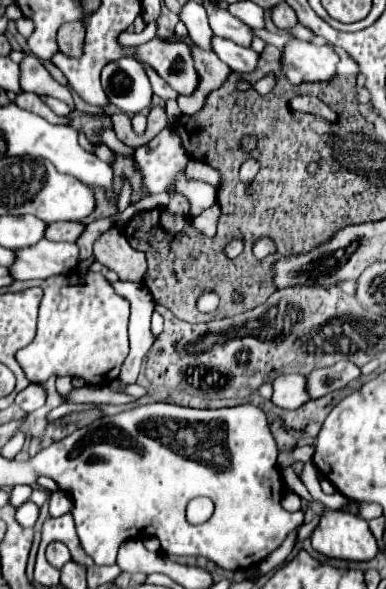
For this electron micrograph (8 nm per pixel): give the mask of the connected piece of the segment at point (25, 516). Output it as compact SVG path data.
M26 501L22 507L18 507L16 511L16 521L22 525L22 527L34 527L38 519L38 507L32 503L32 501Z

